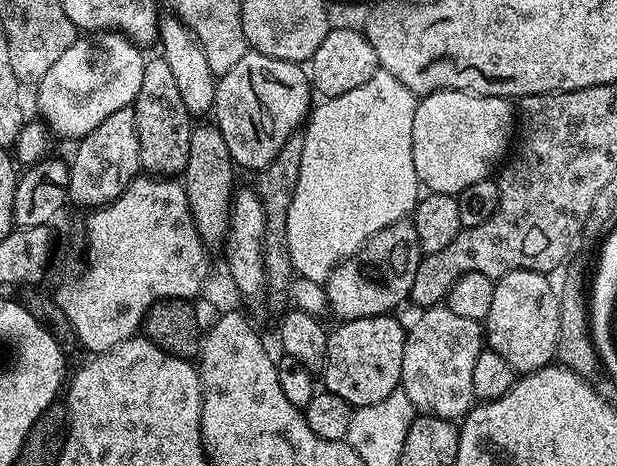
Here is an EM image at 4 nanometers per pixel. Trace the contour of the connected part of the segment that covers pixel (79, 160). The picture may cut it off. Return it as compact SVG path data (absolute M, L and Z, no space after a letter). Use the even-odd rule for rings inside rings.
M133 107L116 110L116 114L108 114L96 130L77 141L78 149L74 152L74 160L70 166L70 200L83 204L86 210L103 208L110 204L134 181L139 175L140 138L136 134L136 114Z

